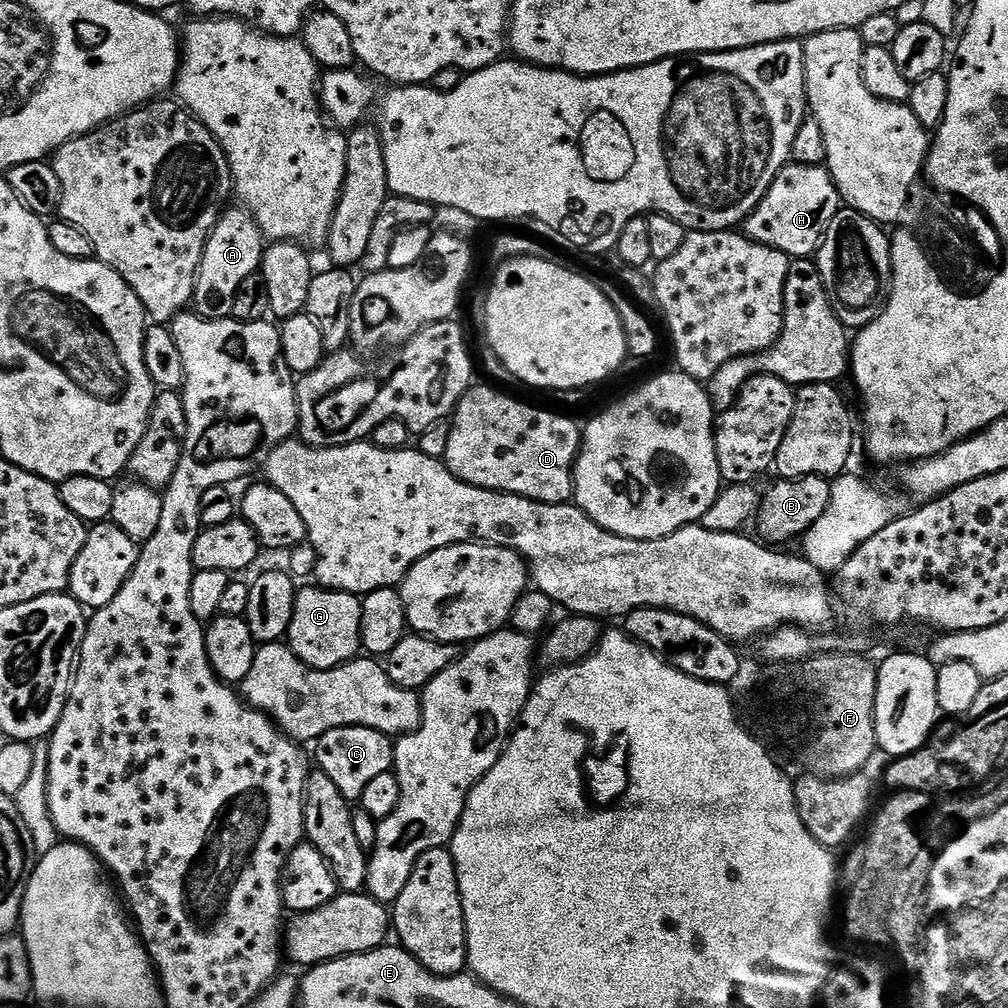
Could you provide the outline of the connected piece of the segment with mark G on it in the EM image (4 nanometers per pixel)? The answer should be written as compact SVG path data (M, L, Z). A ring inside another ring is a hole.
M323 586L301 587L296 594L294 614L288 627L287 643L309 668L336 668L361 651L361 597L354 592L337 592Z

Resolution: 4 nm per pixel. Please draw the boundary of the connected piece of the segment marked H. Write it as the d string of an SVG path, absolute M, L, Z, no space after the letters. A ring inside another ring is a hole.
M789 162L774 178L770 190L742 225L745 236L784 253L789 258L808 258L820 247L826 230L839 214L842 201L827 167Z

